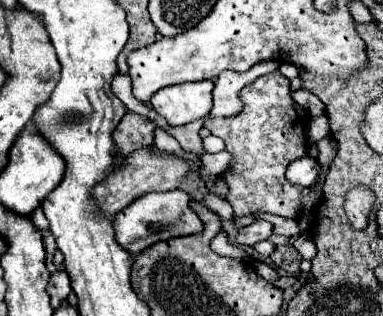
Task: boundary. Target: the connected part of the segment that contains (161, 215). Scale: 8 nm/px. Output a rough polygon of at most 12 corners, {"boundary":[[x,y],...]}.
{"boundary":[[181,188],[149,192],[113,218],[133,256],[155,242],[201,234]]}

